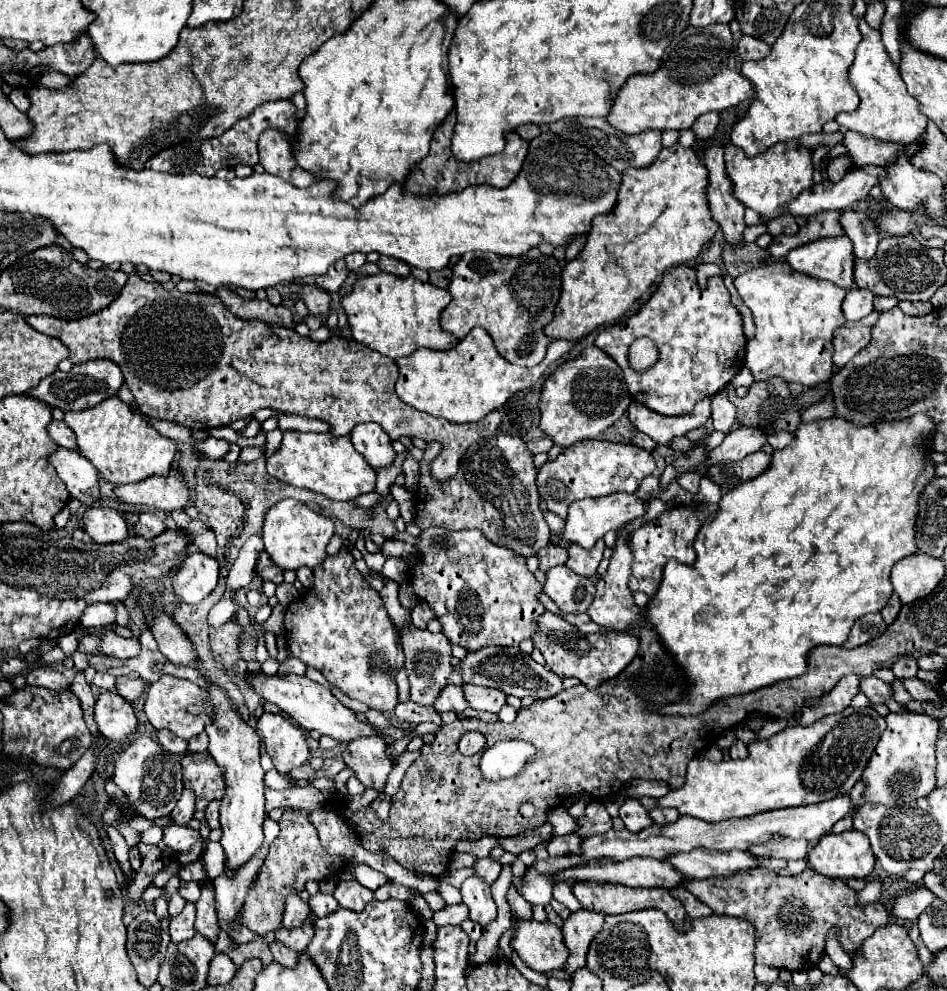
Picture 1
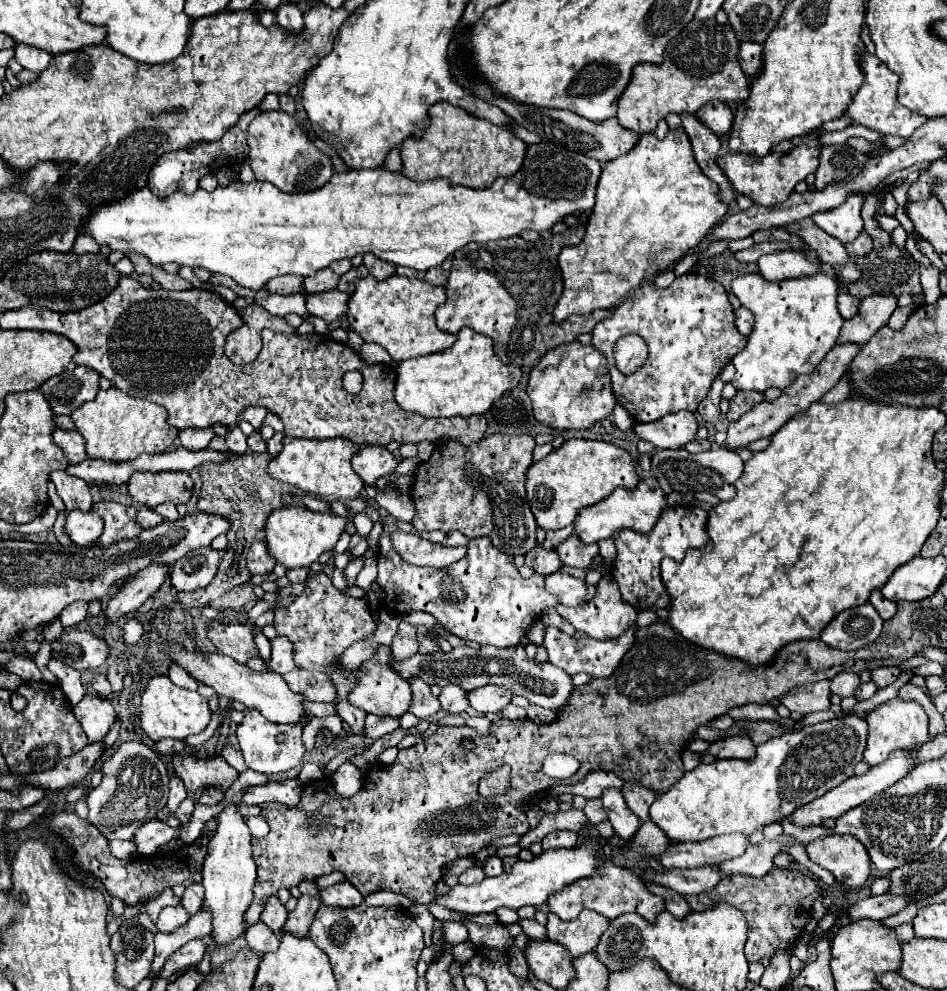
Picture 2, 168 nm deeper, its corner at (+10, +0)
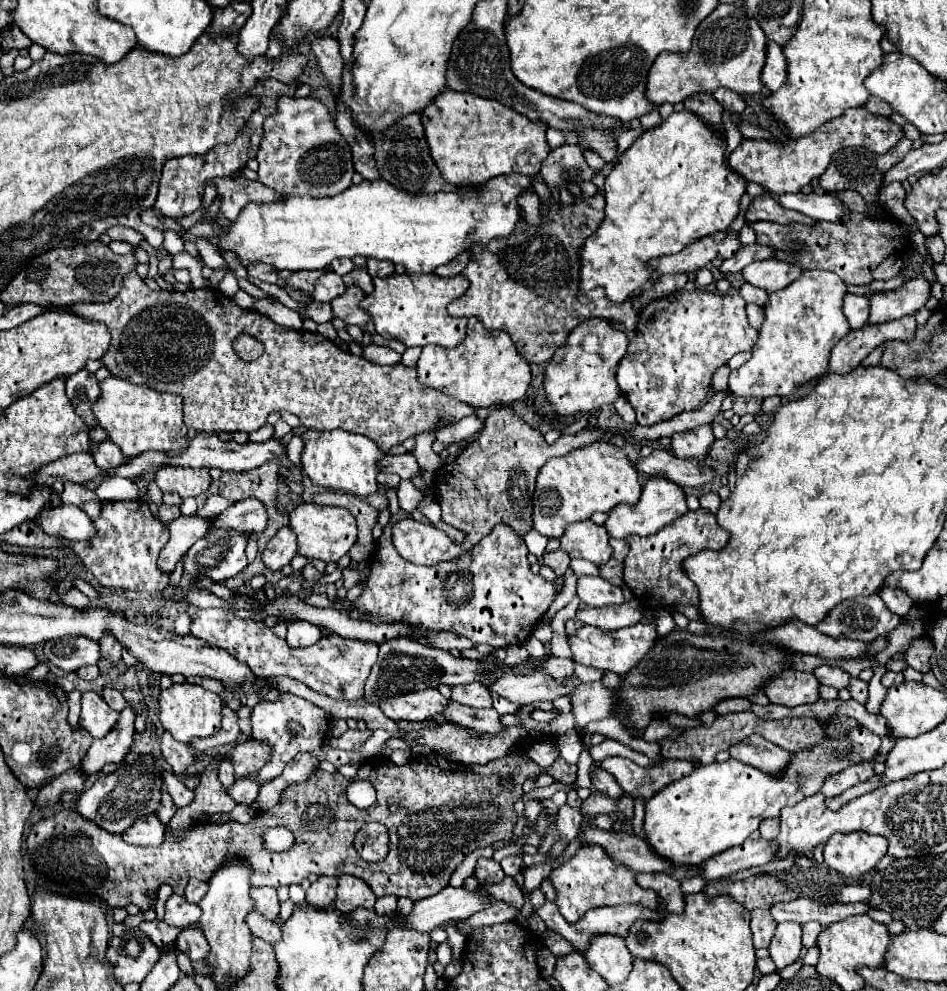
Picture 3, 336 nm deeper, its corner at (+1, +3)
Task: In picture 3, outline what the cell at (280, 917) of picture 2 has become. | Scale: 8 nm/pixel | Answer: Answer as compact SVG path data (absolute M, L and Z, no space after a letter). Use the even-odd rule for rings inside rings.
M252 887L252 897L256 903L256 911L262 913L270 921L278 921L280 915L280 901L276 895L276 889L272 887Z

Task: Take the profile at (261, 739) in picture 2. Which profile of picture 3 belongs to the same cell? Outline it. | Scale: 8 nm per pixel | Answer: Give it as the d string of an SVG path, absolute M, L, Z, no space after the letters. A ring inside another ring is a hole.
M284 693L280 701L260 701L252 709L250 721L252 721L252 735L250 737L254 741L260 741L260 743L264 743L264 745L268 745L272 749L272 759L258 773L258 779L262 783L272 781L274 777L278 777L284 771L284 767L298 753L320 755L322 741L326 739L326 733L328 733L328 717L326 717L326 713L318 705L314 705L314 703L310 703L310 701L302 699L302 697L290 695L290 693Z

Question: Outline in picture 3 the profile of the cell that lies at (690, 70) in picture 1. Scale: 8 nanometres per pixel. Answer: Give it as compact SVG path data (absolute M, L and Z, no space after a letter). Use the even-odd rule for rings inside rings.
M718 5L696 29L692 49L686 55L660 53L648 71L646 99L660 107L664 103L682 103L696 93L714 93L720 87L740 95L754 95L764 89L760 71L766 57L766 37L760 25L746 15L742 7Z

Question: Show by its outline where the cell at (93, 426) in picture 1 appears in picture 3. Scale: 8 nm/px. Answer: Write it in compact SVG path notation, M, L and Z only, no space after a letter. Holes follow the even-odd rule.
M108 377L106 381L100 383L100 389L102 389L102 395L92 405L94 417L96 417L98 425L108 431L108 439L120 447L124 457L136 457L144 451L170 453L170 451L180 451L188 445L188 427L182 421L182 397L172 395L172 393L168 393L168 395L156 393L154 389L146 389L146 387L136 387L118 377Z

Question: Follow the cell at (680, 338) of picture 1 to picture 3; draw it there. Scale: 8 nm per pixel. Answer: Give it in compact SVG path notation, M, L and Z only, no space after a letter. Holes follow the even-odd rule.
M696 287L692 291L672 291L660 299L650 301L650 305L640 309L636 335L634 339L630 339L628 351L620 359L616 369L618 387L628 399L628 403L634 407L636 421L640 425L654 425L682 411L698 409L710 393L710 381L714 371L726 365L736 353L754 349L758 341L758 331L748 323L744 307L746 303L738 293L720 295L706 287Z

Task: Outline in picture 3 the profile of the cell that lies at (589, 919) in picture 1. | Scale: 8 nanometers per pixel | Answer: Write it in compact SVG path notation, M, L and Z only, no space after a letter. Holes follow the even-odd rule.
M548 901L536 911L536 915L540 915L544 919L544 923L548 925L548 929L560 933L566 941L570 941L576 951L586 951L590 947L590 939L596 937L596 935L618 935L618 937L626 937L630 925L636 919L660 919L658 911L648 911L648 909L642 909L640 905L618 905L618 907L598 907L598 909L590 909L580 921L568 923L560 915L556 903L548 903Z

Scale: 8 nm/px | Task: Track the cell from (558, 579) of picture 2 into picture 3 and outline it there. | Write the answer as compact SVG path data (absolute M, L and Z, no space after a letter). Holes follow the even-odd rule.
M590 575L578 577L578 597L582 603L594 607L624 603L624 593L620 587L608 583L602 577L590 577Z

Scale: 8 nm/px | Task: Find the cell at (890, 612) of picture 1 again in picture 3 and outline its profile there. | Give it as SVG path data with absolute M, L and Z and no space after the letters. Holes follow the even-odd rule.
M882 587L878 595L882 597L882 601L886 603L886 607L888 607L892 613L896 613L896 615L900 615L900 617L906 617L906 615L908 615L908 611L910 611L910 607L912 607L912 601L910 601L910 597L906 597L906 593L902 593L902 589Z

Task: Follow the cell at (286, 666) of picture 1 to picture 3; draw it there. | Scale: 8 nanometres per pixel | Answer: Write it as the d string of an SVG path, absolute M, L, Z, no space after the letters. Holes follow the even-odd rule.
M288 623L288 645L292 649L296 647L308 647L308 645L314 645L318 639L322 637L320 629L312 623Z

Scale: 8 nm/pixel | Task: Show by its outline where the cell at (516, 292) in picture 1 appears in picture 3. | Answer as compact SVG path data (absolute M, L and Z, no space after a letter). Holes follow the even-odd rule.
M596 195L596 197L578 199L576 205L572 205L572 207L564 207L564 205L560 205L558 199L554 199L554 205L541 212L541 215L542 229L532 229L530 225L526 225L522 218L522 225L518 225L518 229L514 231L512 237L498 237L493 238L486 245L479 243L472 245L469 250L468 265L462 271L462 275L468 279L470 287L460 299L456 299L448 305L448 313L452 317L478 317L488 331L494 331L494 329L506 331L512 337L512 341L516 345L516 351L530 365L550 361L554 351L560 345L564 345L566 335L574 327L578 327L580 323L584 323L588 319L602 317L606 321L620 321L628 327L628 331L634 331L636 317L638 317L638 311L632 307L630 299L624 301L622 305L614 305L614 303L606 301L602 289L580 295L580 299L578 299L578 277L580 277L578 247L604 221L604 197Z

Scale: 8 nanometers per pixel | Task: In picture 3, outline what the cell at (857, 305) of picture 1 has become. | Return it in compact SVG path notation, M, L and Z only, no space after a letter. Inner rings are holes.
M848 293L844 297L844 315L846 315L846 319L848 319L848 323L850 323L852 329L860 329L860 327L866 325L868 311L870 311L868 297L852 295L852 293Z

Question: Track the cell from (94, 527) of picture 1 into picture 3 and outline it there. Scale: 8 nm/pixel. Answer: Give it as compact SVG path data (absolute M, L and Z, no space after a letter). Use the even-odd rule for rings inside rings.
M58 505L36 517L48 535L62 535L72 541L88 541L98 533L94 521L74 505Z

